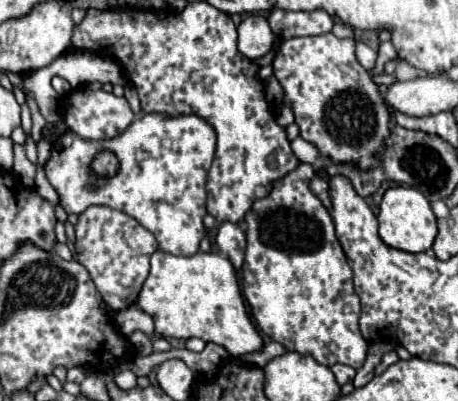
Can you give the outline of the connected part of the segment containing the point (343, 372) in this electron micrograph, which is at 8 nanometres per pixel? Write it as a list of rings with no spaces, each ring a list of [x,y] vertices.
[[[333,365],[331,367],[331,371],[333,371],[333,375],[335,375],[335,381],[339,383],[339,385],[345,385],[345,383],[349,383],[353,377],[355,377],[355,369],[353,367],[347,367],[347,365]]]

